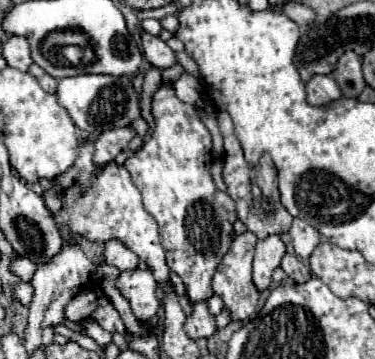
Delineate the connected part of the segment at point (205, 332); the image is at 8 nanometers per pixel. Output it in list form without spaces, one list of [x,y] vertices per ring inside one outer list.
[[[207,301],[193,303],[193,315],[187,317],[185,331],[193,339],[211,337],[215,333],[215,317],[207,309]]]

